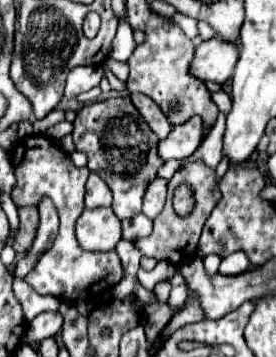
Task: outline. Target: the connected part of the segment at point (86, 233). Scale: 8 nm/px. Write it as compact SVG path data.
M112 208L84 210L76 222L76 238L84 250L110 252L122 240L120 220Z

